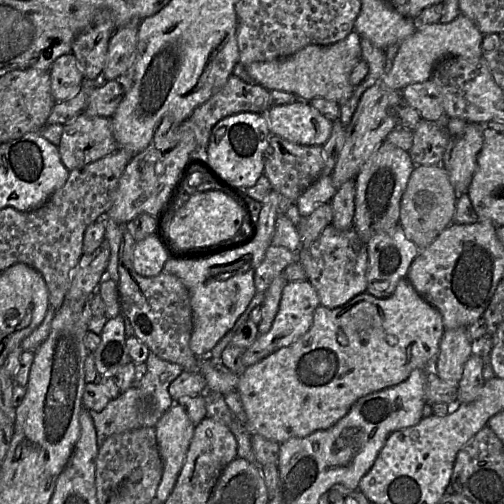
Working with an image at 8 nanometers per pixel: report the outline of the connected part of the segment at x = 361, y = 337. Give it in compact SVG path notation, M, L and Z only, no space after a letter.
M407 277L399 280L395 292L388 298L377 298L366 291L357 295L345 305L334 309L320 304L315 309L312 326L304 335L289 346L283 347L258 363L246 367L239 375L237 393L240 396L247 416L247 423L245 426L247 426L252 433L260 434L278 443L282 443L290 438L305 437L320 429L327 429L345 416L352 405L362 396L403 382L415 368L428 368L432 370L431 365L436 361L444 331L445 328L440 312L417 293Z

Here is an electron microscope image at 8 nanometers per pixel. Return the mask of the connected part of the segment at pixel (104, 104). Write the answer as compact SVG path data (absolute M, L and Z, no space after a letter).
M120 80L96 83L84 113L89 116L111 118L124 96Z

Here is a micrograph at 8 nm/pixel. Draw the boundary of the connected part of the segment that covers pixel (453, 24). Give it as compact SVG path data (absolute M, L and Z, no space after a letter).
M463 14L458 15L449 23L436 23L416 29L411 36L400 43L392 68L382 77L382 81L390 89L403 90L410 84L431 80L435 65L446 56L479 59L482 56L483 35L476 25Z

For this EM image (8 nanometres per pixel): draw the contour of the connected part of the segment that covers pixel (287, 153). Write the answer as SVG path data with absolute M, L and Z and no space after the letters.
M271 135L268 153L265 157L263 174L270 181L274 191L287 197L295 204L302 193L322 174L324 162L324 151L322 146L294 144L277 135Z

